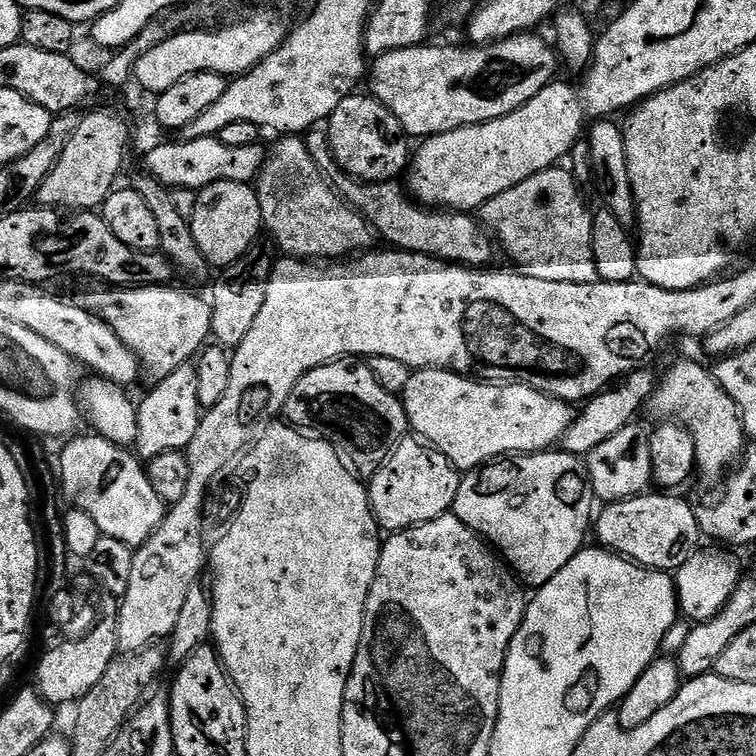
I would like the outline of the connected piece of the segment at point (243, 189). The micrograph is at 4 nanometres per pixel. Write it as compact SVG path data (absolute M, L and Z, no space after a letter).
M214 182L196 192L194 214L190 217L194 242L213 269L223 270L238 262L257 243L262 233L262 210L252 184Z

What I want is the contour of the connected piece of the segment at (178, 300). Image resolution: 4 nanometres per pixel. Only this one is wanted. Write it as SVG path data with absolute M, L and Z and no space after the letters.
M155 284L154 286L116 286L111 290L112 292L100 292L96 296L96 308L101 320L108 324L114 330L114 334L118 338L122 338L122 342L130 351L140 360L140 367L145 377L149 376L149 381L155 382L157 380L164 380L170 374L174 374L174 370L178 370L178 366L195 361L199 357L202 349L209 343L212 336L212 306L207 299L204 300L200 296L195 296L192 292L187 292L184 288L176 288L177 286L165 286L162 284Z

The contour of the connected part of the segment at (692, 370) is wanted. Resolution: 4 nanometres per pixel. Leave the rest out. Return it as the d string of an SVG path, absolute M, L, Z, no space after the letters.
M680 360L670 365L668 373L664 377L661 375L652 389L651 404L654 415L664 416L660 418L687 428L694 440L696 472L706 479L719 481L744 455L746 437L740 412L722 386L718 386L715 375L702 365L692 360Z

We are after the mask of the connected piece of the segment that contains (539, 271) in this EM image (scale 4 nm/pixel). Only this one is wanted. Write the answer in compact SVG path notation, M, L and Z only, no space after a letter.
M557 166L554 168L547 168L544 171L539 171L538 174L531 175L525 182L520 182L516 186L511 187L510 190L504 190L502 193L495 195L494 198L488 199L478 210L478 216L483 227L497 240L499 249L501 246L505 254L512 261L517 263L515 265L520 267L520 271L524 276L554 282L555 284L561 284L562 282L574 282L578 285L595 284L599 281L596 259L593 256L593 222L595 217L591 210L589 212L578 190L576 184L578 182L575 175L569 169L566 169L566 171L563 168L564 167L562 166Z

